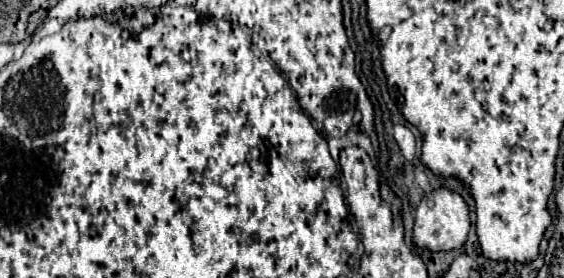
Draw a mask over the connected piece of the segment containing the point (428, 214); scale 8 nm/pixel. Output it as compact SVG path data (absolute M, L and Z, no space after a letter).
M439 188L429 196L425 196L417 208L415 226L413 226L413 244L417 248L427 248L431 252L459 250L467 240L469 226L471 220L469 220L469 208L465 200L447 188Z

